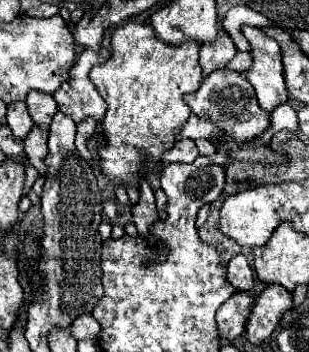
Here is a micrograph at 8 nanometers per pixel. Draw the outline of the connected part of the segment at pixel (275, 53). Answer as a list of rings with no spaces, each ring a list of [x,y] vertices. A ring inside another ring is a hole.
[[[243,27],[243,33],[251,43],[253,55],[253,65],[247,71],[247,79],[255,87],[261,109],[271,115],[275,107],[287,103],[289,99],[283,81],[279,43],[257,27]]]

